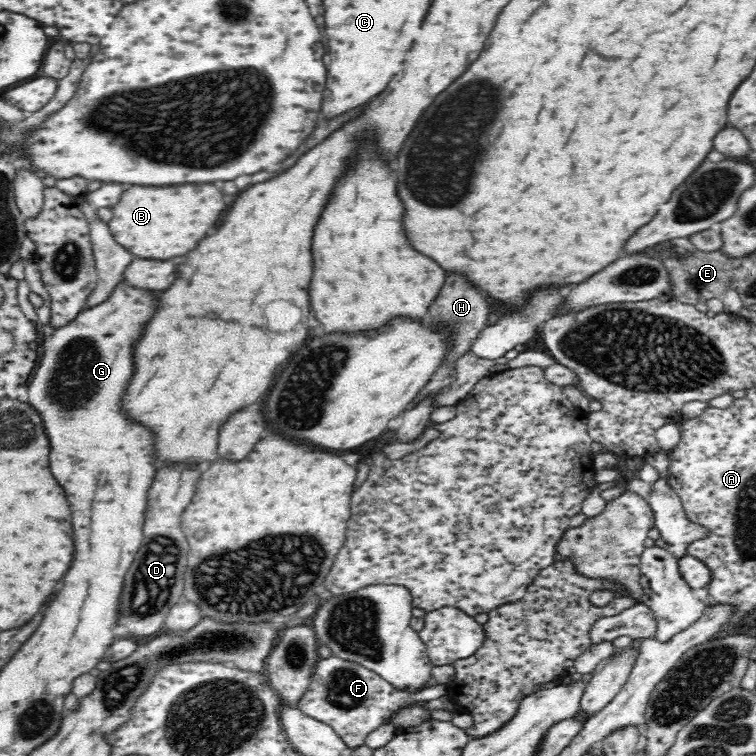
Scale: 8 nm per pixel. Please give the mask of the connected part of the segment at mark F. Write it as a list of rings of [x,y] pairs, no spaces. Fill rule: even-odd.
[[[331,654],[331,656],[318,659],[310,684],[297,707],[306,716],[332,726],[348,747],[355,749],[360,745],[365,745],[366,737],[382,724],[388,723],[400,709],[418,704],[418,702],[439,698],[447,694],[449,690],[449,686],[444,684],[428,686],[416,692],[396,690],[379,674],[364,665]]]

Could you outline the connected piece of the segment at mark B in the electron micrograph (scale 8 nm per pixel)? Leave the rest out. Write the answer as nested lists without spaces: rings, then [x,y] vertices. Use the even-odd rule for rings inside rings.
[[[174,184],[174,186],[162,186],[162,188],[146,188],[146,186],[130,186],[124,190],[124,194],[113,206],[112,218],[107,222],[114,239],[122,244],[126,250],[130,250],[136,258],[168,260],[174,256],[188,254],[198,246],[202,238],[208,236],[208,230],[216,226],[216,222],[222,218],[228,204],[224,204],[224,192],[214,184]]]

